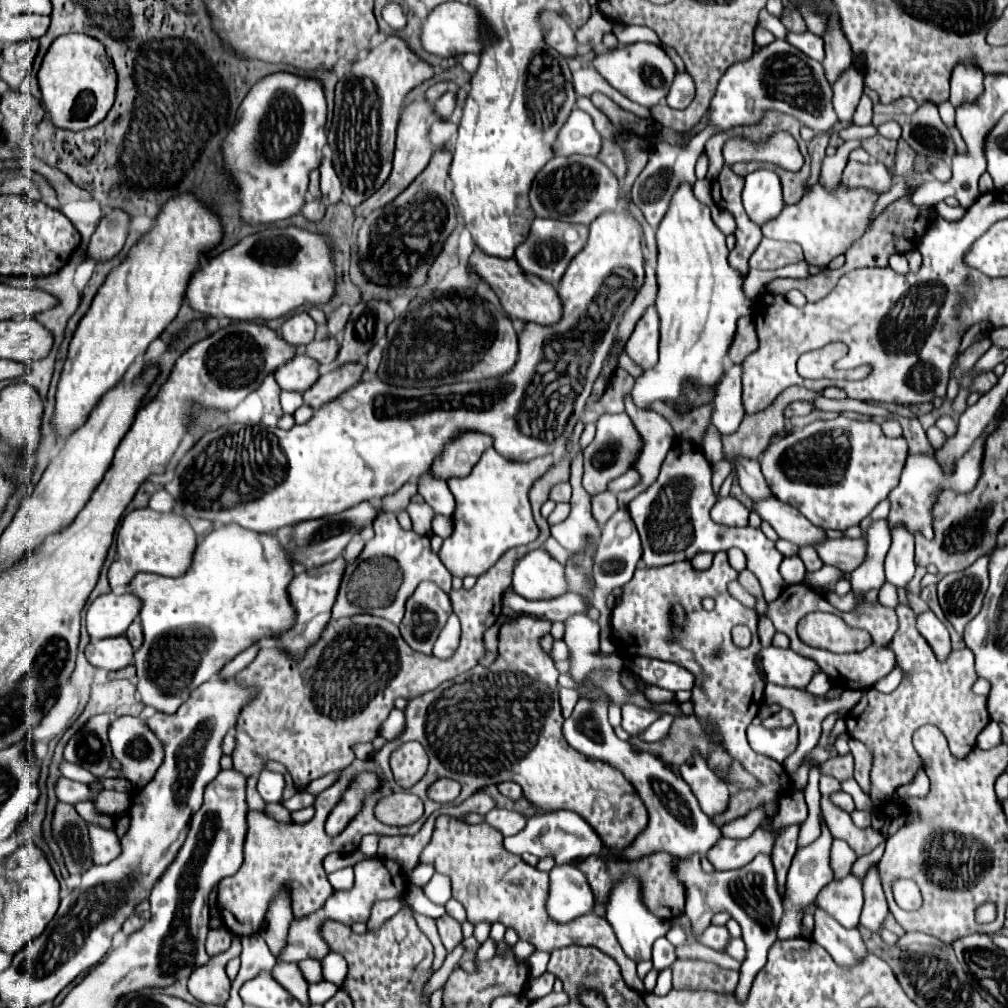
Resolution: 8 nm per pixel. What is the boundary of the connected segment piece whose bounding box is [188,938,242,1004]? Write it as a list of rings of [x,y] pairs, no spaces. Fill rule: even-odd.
[[[238,938],[232,940],[232,946],[218,956],[212,956],[208,964],[196,968],[188,978],[190,994],[204,1002],[204,1004],[224,1004],[230,994],[230,980],[224,972],[228,960],[240,956],[240,942]]]

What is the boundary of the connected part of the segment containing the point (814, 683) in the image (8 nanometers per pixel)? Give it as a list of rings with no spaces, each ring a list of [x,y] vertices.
[[[816,672],[816,674],[812,676],[812,680],[810,680],[810,684],[806,686],[806,690],[808,690],[810,694],[814,694],[814,696],[824,696],[830,686],[832,686],[832,680],[830,680],[826,674]]]

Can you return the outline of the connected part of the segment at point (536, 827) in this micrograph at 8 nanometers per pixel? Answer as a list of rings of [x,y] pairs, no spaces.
[[[554,810],[554,812],[542,812],[542,814],[532,816],[526,822],[526,828],[522,832],[518,832],[516,836],[504,837],[503,845],[512,854],[530,852],[538,858],[554,856],[558,866],[578,862],[580,858],[588,858],[592,854],[602,854],[602,850],[604,850],[594,828],[590,828],[590,824],[586,824],[586,820],[582,820],[582,816],[578,816],[576,812],[570,812],[570,810]]]

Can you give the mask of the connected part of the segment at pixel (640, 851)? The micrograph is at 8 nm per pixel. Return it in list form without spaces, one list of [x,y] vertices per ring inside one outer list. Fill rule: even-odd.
[[[580,700],[572,712],[572,716],[564,722],[564,738],[566,742],[576,748],[578,752],[604,760],[618,770],[624,772],[624,776],[634,784],[638,796],[648,808],[650,822],[646,832],[638,836],[638,840],[626,850],[626,858],[638,858],[650,852],[670,852],[678,858],[690,858],[694,854],[706,856],[708,850],[722,838],[720,828],[716,828],[710,818],[702,812],[698,800],[694,798],[690,786],[682,780],[680,772],[672,764],[664,764],[662,760],[654,758],[652,754],[646,752],[636,752],[630,742],[622,742],[616,738],[608,716],[606,716],[606,704],[590,704],[586,700]],[[674,812],[674,814],[672,814]]]

